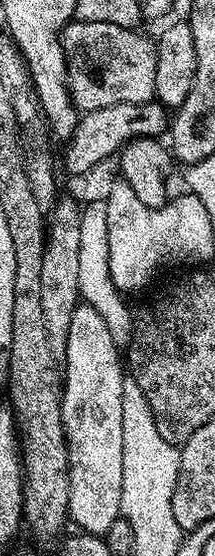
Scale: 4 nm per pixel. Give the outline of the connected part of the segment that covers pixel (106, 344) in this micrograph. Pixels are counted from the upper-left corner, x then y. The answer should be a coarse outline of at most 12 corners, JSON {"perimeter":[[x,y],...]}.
{"perimeter":[[94,307],[62,358],[68,516],[121,516],[126,369]]}

